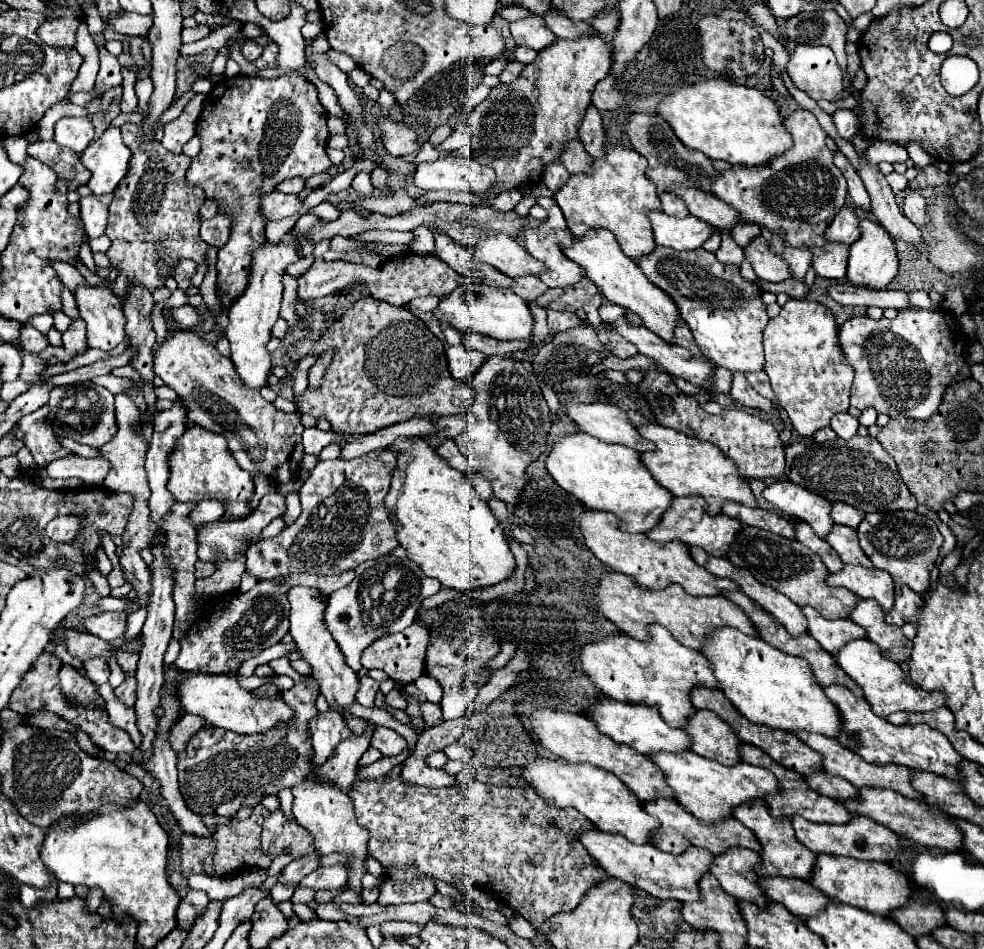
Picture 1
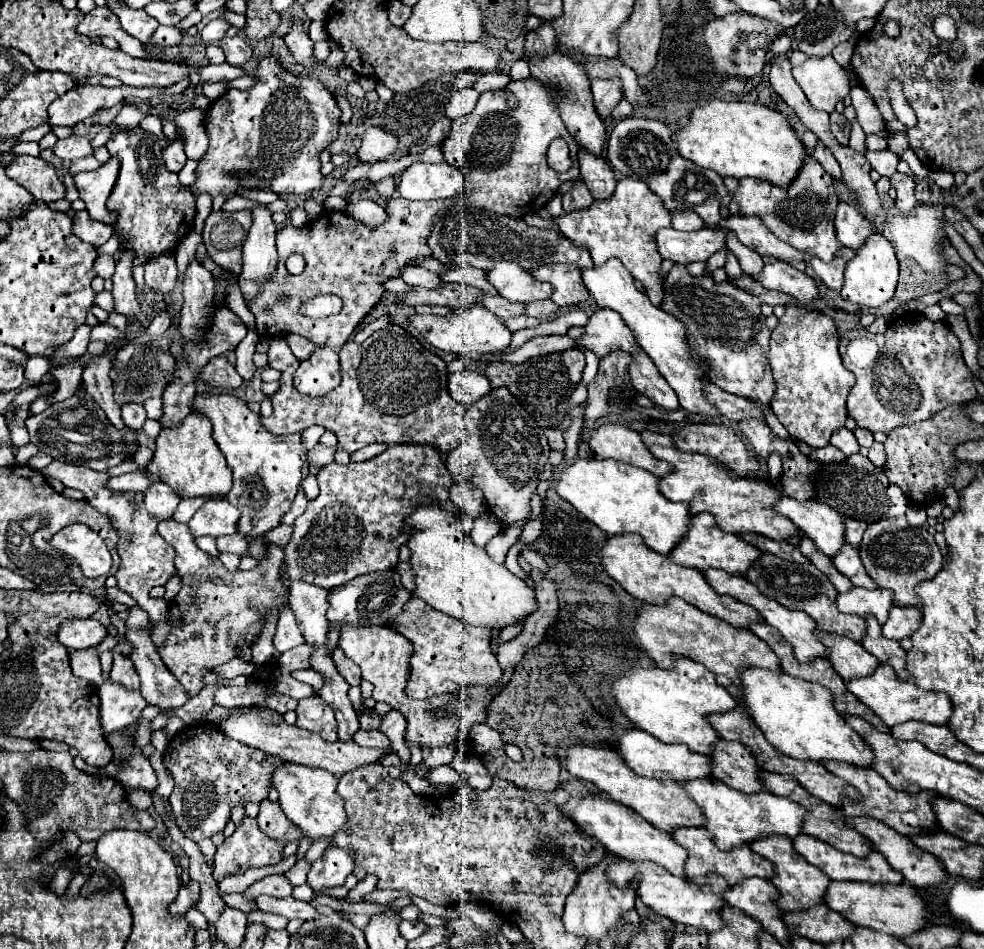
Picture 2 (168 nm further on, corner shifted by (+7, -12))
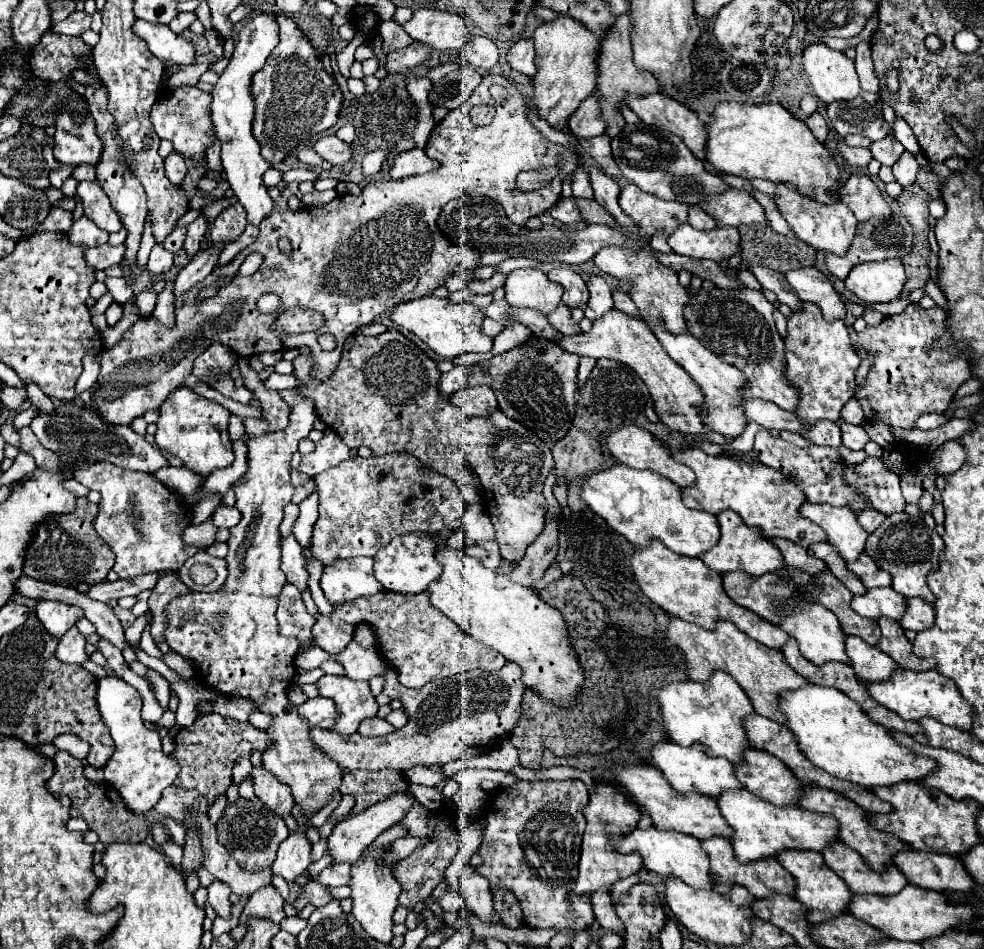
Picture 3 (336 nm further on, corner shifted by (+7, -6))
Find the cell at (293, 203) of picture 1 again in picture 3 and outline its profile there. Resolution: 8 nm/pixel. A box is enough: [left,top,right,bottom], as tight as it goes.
[210,203,246,243]

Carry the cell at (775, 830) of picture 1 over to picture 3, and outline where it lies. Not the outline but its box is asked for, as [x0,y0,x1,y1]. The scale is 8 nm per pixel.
[778,851,852,925]

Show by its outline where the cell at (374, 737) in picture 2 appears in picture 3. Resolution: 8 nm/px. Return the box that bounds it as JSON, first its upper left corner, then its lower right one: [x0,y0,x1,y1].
[358,717,394,737]

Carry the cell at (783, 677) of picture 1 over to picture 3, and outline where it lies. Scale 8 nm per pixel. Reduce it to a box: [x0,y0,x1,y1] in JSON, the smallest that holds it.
[782,683,936,789]

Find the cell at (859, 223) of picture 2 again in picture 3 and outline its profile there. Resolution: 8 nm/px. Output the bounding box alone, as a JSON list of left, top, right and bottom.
[840,173,890,221]

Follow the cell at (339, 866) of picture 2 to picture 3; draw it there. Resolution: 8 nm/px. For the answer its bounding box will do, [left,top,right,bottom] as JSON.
[328,791,414,863]

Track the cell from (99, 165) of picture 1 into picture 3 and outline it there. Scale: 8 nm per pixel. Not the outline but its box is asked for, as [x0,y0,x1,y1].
[78,181,122,233]

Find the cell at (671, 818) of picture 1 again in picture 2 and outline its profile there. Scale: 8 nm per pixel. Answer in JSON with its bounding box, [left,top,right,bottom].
[672,827,774,885]

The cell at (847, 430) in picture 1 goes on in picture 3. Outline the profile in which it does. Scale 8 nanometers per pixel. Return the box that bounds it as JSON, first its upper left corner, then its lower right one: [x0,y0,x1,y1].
[840,423,870,451]

